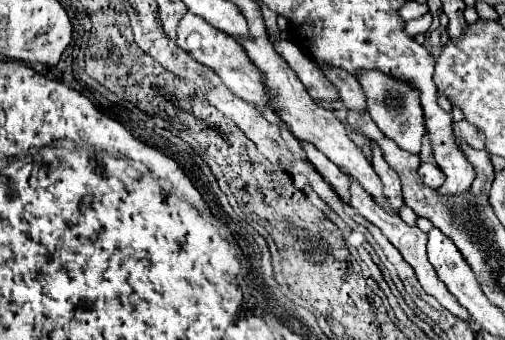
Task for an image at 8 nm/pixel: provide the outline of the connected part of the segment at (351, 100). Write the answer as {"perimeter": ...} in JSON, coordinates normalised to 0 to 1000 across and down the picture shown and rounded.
{"perimeter":[[[638,203],[642,221],[665,250],[677,303],[689,321],[717,321],[725,326],[725,279],[717,274],[717,256],[709,250],[705,226],[693,226],[677,203]]]}

